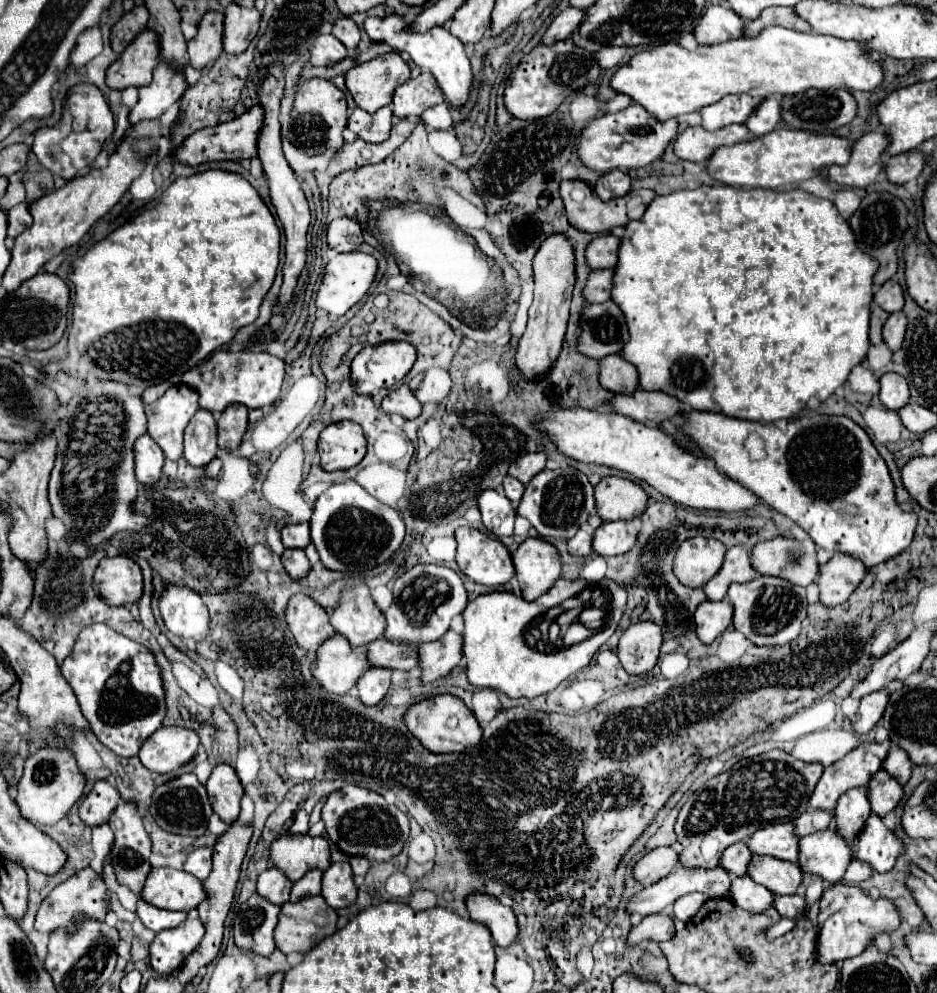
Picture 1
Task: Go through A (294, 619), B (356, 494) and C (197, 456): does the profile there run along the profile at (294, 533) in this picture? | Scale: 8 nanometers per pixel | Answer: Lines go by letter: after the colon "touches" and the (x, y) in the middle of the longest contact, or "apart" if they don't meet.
A: apart
B: touches (310, 532)
C: apart

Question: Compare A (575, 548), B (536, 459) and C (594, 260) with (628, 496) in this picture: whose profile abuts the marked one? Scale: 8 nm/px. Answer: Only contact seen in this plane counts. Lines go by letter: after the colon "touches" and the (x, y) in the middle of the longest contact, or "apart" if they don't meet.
A: apart
B: apart
C: apart

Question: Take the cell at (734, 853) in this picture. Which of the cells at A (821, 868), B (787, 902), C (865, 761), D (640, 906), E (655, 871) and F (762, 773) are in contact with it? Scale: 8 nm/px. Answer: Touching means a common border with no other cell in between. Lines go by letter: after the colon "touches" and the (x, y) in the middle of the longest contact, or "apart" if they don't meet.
A: apart
B: apart
C: apart
D: touches (724, 870)
E: apart
F: touches (726, 848)

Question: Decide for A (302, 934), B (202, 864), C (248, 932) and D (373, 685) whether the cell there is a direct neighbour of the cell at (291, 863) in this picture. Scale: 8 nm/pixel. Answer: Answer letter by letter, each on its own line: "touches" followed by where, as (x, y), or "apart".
A: apart
B: apart
C: apart
D: apart

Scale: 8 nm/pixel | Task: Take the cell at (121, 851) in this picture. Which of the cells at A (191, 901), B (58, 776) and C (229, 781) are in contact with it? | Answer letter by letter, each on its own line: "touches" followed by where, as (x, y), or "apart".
A: touches (144, 881)
B: apart
C: apart

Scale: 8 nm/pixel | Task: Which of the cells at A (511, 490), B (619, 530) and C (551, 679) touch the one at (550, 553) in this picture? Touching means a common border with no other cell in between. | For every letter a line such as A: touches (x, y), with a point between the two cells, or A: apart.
A: apart
B: apart
C: touches (541, 595)

